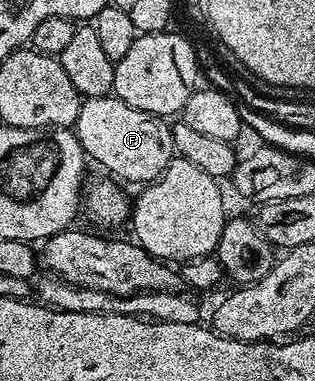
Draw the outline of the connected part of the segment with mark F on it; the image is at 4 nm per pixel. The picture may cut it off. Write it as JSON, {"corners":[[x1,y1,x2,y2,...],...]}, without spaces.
{"corners":[[114,95,87,98,78,111,74,132,82,143,85,158,93,157,108,172,105,174,124,183,157,180,177,156,172,125,165,118,138,111]]}

